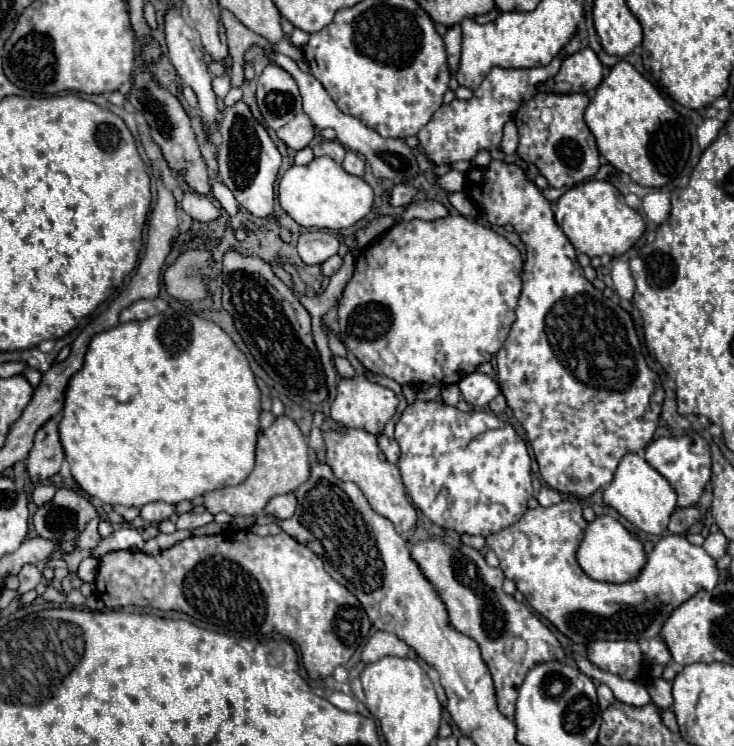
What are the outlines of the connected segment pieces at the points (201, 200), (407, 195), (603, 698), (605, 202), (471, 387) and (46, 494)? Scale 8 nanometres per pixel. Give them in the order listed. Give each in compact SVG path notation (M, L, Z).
M186 191L186 193L184 193L182 209L184 209L188 215L192 215L194 219L204 221L204 223L218 221L218 219L222 217L220 211L218 211L218 207L216 207L212 201L208 201L206 197L196 195L196 193L192 193L192 191Z
M394 185L392 187L392 191L390 191L390 205L392 207L406 207L410 201L412 201L412 197L416 195L416 189L414 187L410 187L410 185Z
M600 685L598 687L598 703L600 703L600 709L606 709L608 705L612 705L616 699L614 699L614 695L612 695L612 691L610 691L610 687L606 687L606 685Z
M588 179L568 189L556 203L556 223L562 227L576 251L588 257L620 257L644 233L644 219L625 203L624 196L608 181Z
M478 371L466 375L458 383L458 387L460 387L462 397L474 407L486 407L500 393L498 383L490 375L484 375Z
M42 483L42 485L36 485L36 489L34 489L34 493L32 493L32 499L34 499L34 503L40 507L40 505L48 503L48 501L54 497L54 493L56 493L56 485L52 485L52 483Z

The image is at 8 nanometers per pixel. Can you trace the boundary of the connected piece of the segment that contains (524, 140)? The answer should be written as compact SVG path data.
M538 93L528 103L524 103L514 117L514 123L520 133L518 157L526 163L536 165L538 171L550 183L550 187L572 187L582 179L594 177L600 167L600 155L594 143L594 135L590 133L582 117L588 103L590 99L586 93L566 93L566 95Z

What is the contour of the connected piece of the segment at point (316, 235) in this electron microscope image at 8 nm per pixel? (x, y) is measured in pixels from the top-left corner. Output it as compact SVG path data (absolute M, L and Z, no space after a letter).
M308 231L298 239L298 255L306 265L322 265L328 257L338 253L338 247L338 237L326 231Z

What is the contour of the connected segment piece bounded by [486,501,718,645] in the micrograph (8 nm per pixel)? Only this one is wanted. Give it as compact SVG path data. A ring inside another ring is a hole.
M562 501L552 507L528 509L518 523L486 537L488 549L500 559L500 569L516 583L516 589L534 611L578 645L588 645L594 639L642 641L658 637L660 627L676 607L694 597L700 589L712 591L718 583L716 561L704 547L692 545L686 535L662 537L648 555L648 567L644 567L636 579L622 585L594 581L576 561L578 541L586 525L580 503ZM578 613L596 617L576 617Z

